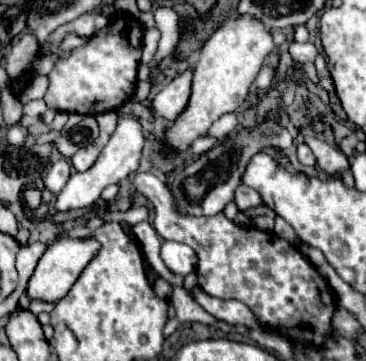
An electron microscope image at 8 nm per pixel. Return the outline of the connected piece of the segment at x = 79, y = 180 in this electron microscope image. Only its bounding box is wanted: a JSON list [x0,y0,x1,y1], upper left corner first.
[53,116,143,212]

